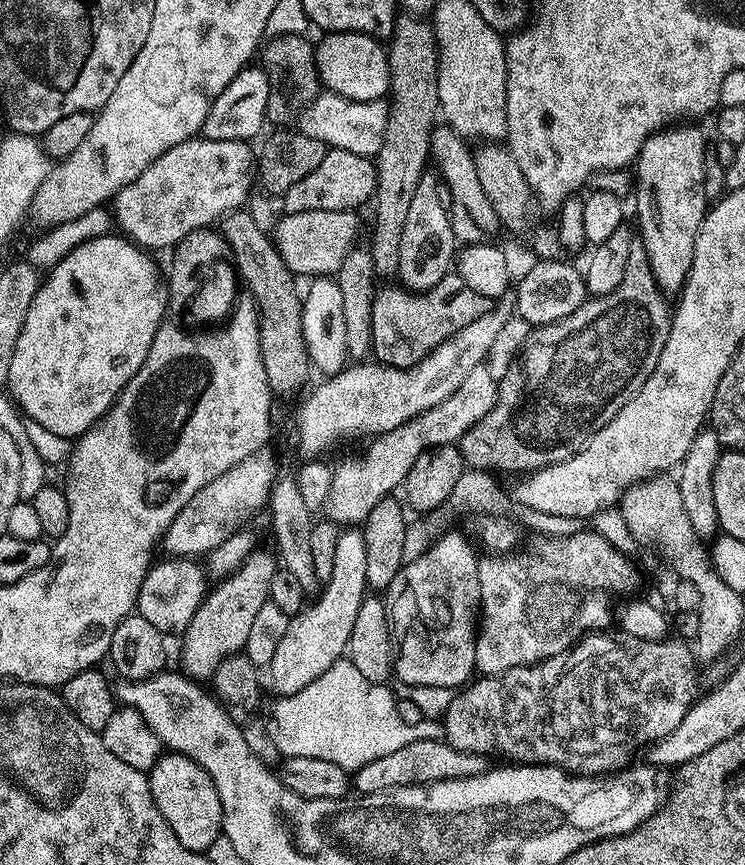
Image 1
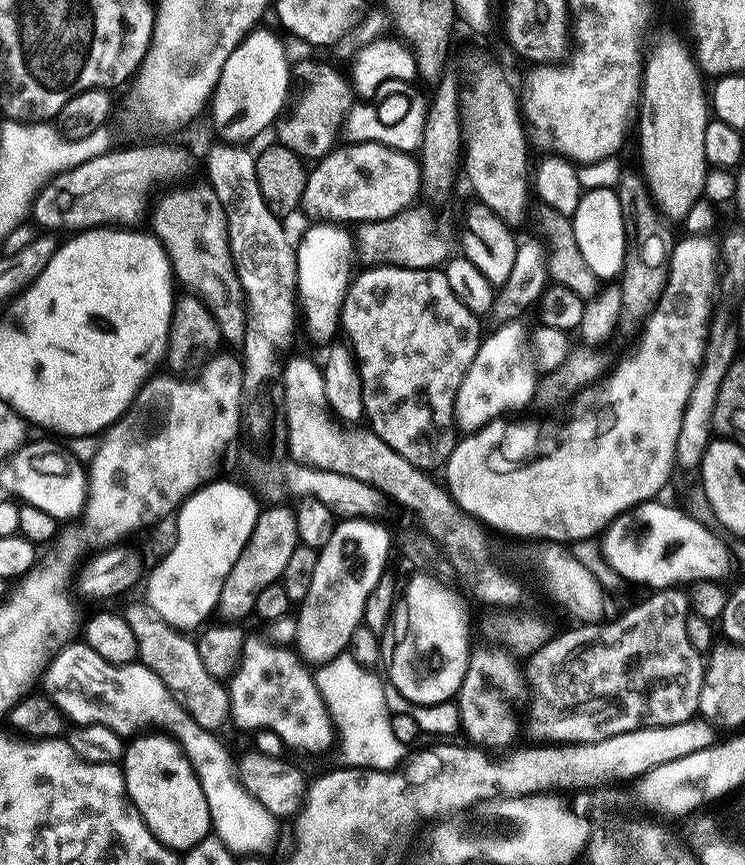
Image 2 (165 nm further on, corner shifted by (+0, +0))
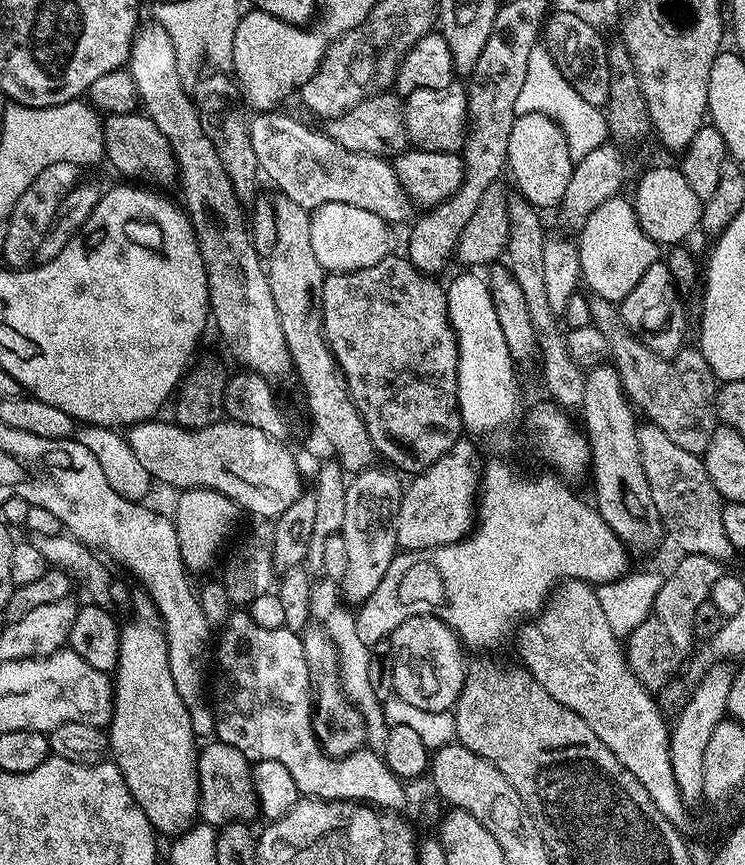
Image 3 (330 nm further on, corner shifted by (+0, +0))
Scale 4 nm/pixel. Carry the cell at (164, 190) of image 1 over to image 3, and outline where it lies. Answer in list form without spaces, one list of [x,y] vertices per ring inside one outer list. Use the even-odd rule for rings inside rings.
[[[54,162],[54,166],[46,166],[30,186],[26,186],[26,194],[18,198],[14,210],[6,221],[6,246],[2,250],[4,256],[3,263],[13,270],[29,267],[30,261],[35,257],[38,250],[38,242],[46,238],[46,230],[52,224],[52,219],[56,217],[58,206],[70,190],[81,183],[81,165],[70,162]]]

